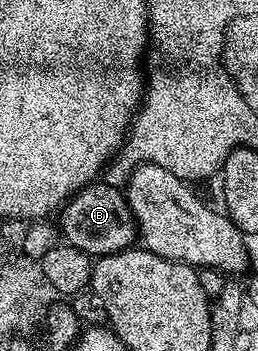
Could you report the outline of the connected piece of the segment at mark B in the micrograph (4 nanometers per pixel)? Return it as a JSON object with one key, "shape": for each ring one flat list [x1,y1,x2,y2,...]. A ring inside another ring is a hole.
{"shape":[[95,180,89,186,83,186,61,207,61,214,61,237,69,245,91,256,129,250,139,237,137,220,130,210,129,200,125,193,117,186,109,186,104,180]]}

